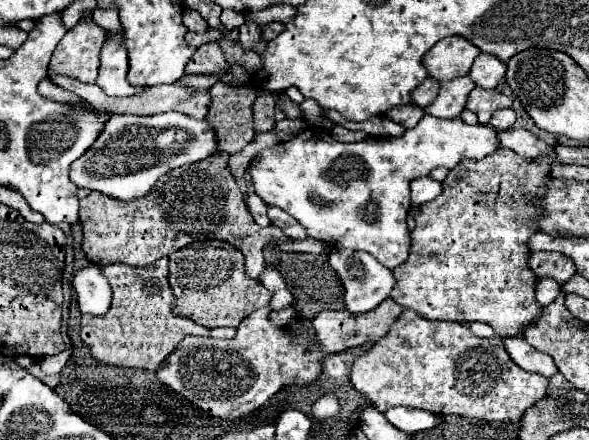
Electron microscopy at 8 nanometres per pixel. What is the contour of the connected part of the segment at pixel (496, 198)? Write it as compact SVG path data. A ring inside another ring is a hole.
M500 148L500 152L494 152L492 156L486 156L484 160L464 160L460 162L456 168L450 170L450 174L446 176L446 180L442 182L444 190L438 198L418 206L418 216L416 216L416 228L412 230L412 250L410 250L410 256L406 260L406 264L400 264L396 270L394 270L394 278L396 278L396 284L390 292L390 298L394 298L396 304L400 304L402 308L410 308L410 310L416 310L420 316L424 318L430 318L430 320L454 320L454 322L484 322L484 324L490 324L496 332L496 336L500 338L514 338L514 336L520 336L528 324L534 324L540 314L542 314L542 306L536 302L534 298L534 288L536 288L536 276L532 274L532 270L528 268L528 238L532 234L536 234L536 218L540 216L540 208L534 206L534 200L544 194L544 188L546 188L546 180L548 180L548 174L552 170L552 162L550 158L546 156L540 156L536 160L526 160L522 156L518 156L516 152L512 150L506 150L506 148Z

